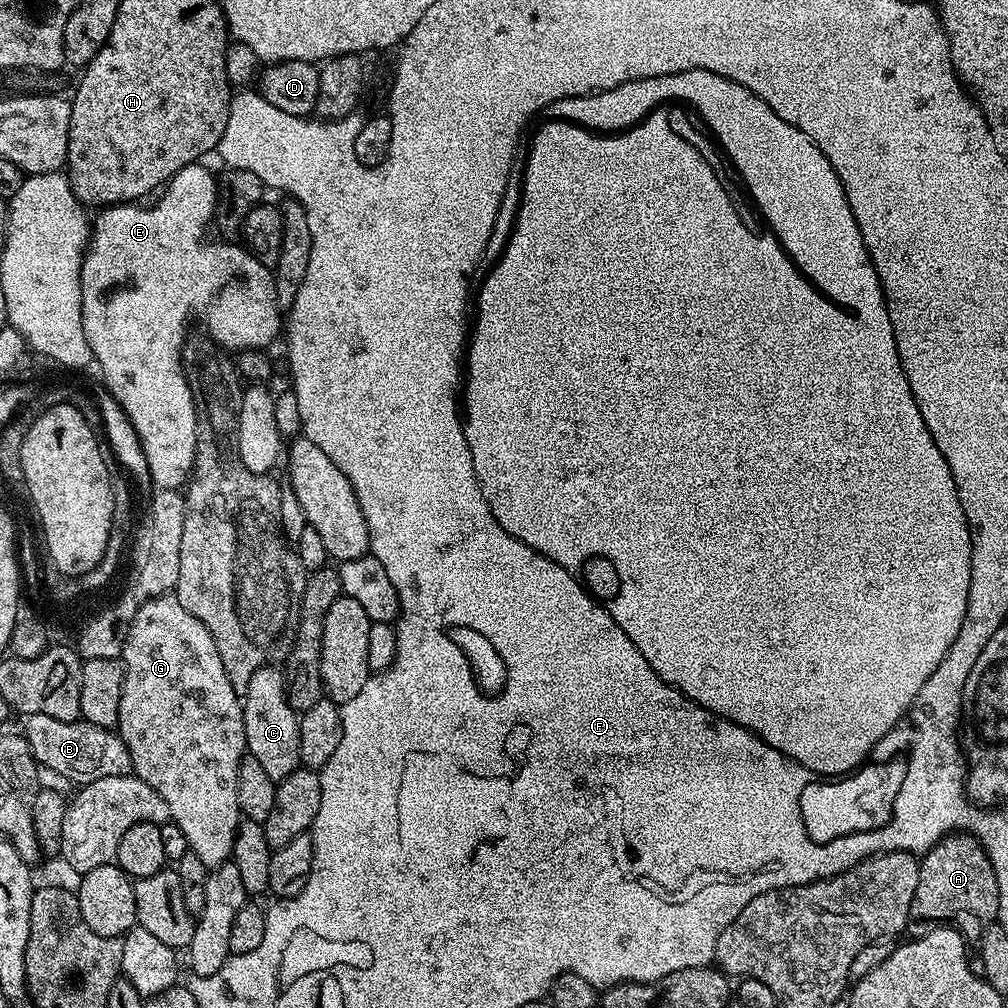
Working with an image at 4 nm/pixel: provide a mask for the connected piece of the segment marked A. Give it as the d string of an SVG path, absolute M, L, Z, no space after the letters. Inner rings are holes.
M953 834L944 837L930 851L923 853L920 860L918 887L914 890L914 902L910 902L910 914L908 915L913 925L917 924L920 930L953 928L954 931L963 935L965 941L976 942L990 925L997 923L999 915L998 878L979 840L967 834Z

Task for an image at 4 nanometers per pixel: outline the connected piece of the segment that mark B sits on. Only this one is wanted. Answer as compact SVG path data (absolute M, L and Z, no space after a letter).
M34 714L23 723L22 735L28 739L37 765L62 774L73 785L83 786L98 782L98 778L118 778L132 772L130 750L126 750L126 742L111 728L94 726L83 718L74 722L58 722L58 718L50 718L46 714Z

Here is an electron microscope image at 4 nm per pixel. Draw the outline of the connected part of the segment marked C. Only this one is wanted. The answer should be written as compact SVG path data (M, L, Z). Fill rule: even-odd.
M269 666L254 670L246 690L242 693L244 706L244 746L247 755L258 758L258 763L274 781L281 781L301 767L300 716L286 698L284 673L279 667Z

